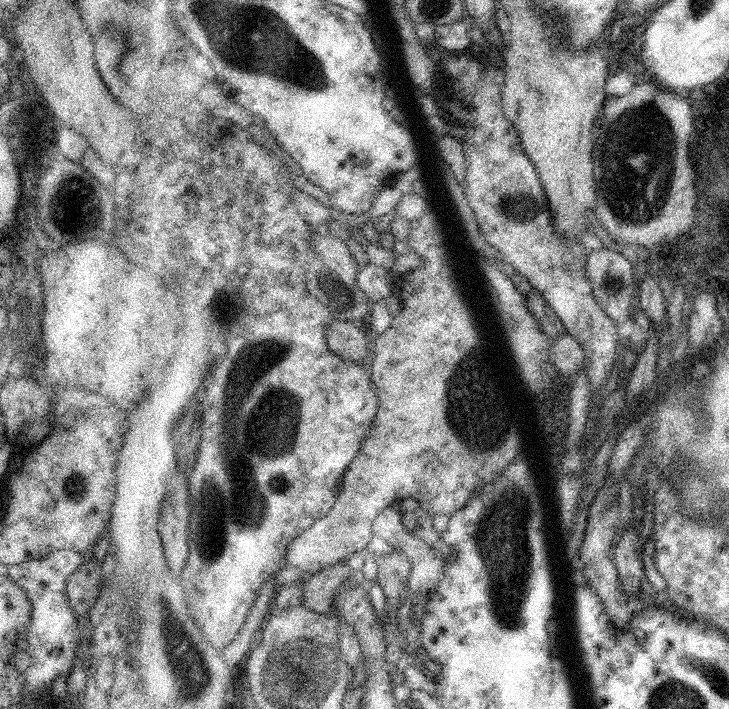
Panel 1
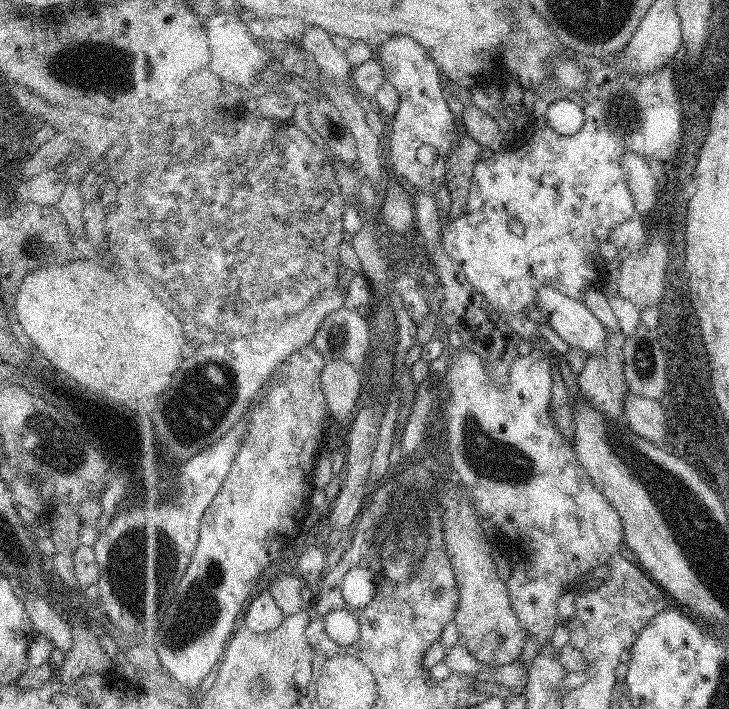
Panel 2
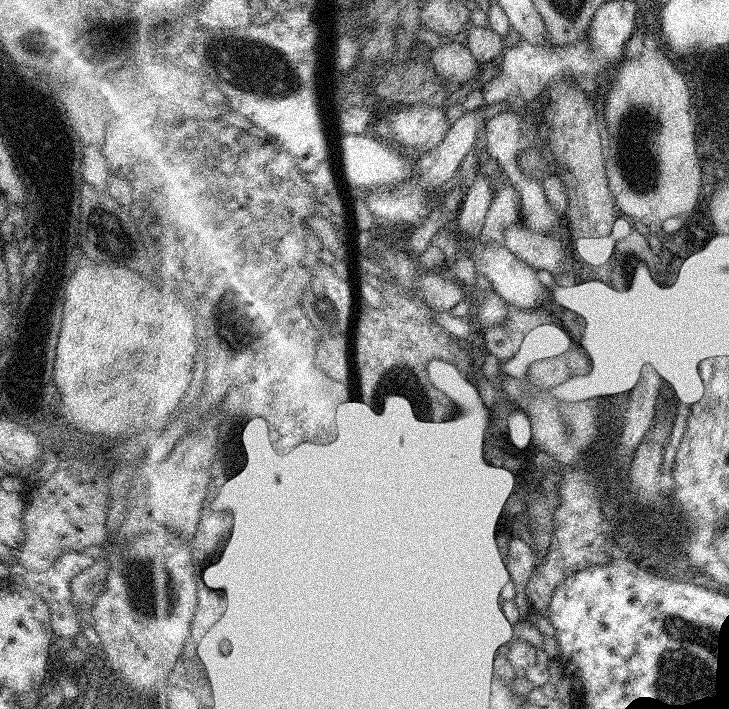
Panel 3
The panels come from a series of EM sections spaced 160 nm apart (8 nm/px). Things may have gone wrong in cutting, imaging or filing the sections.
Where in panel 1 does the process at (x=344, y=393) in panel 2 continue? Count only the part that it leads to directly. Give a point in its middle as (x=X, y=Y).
(x=352, y=339)

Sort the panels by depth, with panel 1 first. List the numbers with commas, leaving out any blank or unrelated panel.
1, 3, 2

